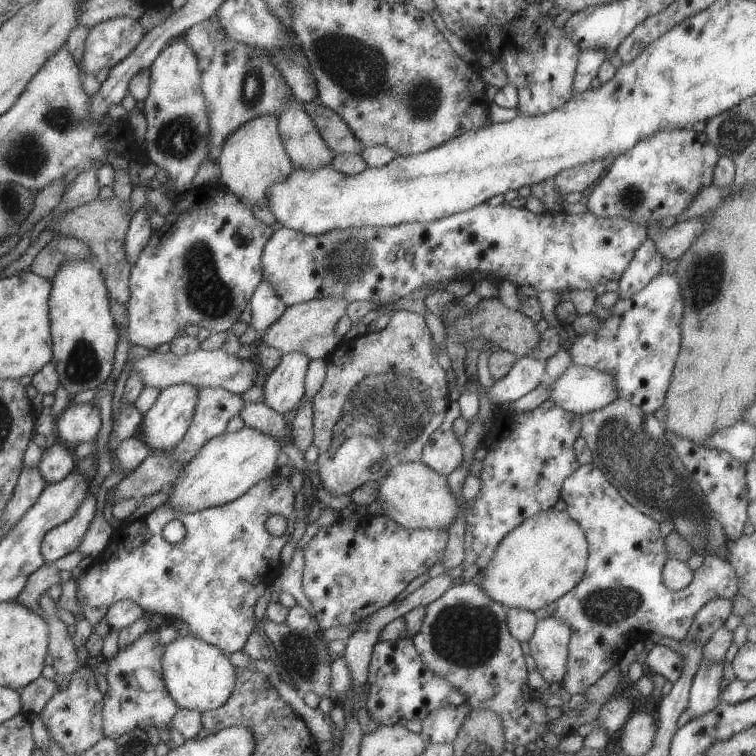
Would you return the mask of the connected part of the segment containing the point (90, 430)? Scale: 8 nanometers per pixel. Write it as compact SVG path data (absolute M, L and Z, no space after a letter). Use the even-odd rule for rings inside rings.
M70 401L66 409L54 421L54 432L65 442L78 444L93 442L99 432L99 410L91 404L75 404Z

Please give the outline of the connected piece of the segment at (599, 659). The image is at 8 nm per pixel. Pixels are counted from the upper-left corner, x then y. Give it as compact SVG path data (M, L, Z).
M593 464L579 465L573 474L569 474L561 485L560 497L566 504L565 511L569 518L575 520L585 534L588 559L581 580L569 592L533 611L533 614L538 620L561 620L571 628L568 661L559 682L570 695L583 694L588 686L597 682L605 672L618 664L628 648L638 646L650 632L656 632L660 637L682 640L689 632L695 612L703 604L716 598L731 598L739 592L733 566L717 554L704 558L702 564L694 570L693 580L685 588L679 591L667 590L661 582L661 568L668 558L665 537L659 532L659 524L627 504L625 499L619 496L619 492L607 482L604 473Z

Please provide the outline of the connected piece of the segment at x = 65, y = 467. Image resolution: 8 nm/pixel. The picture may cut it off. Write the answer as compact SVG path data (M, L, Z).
M49 442L42 449L38 470L43 483L51 484L63 480L76 466L76 457L65 446Z

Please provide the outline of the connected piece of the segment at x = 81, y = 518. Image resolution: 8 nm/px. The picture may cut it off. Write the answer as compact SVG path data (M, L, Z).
M87 491L87 498L81 502L73 518L48 530L42 538L40 551L46 563L55 562L66 554L77 551L85 531L89 528L95 512L95 496Z

